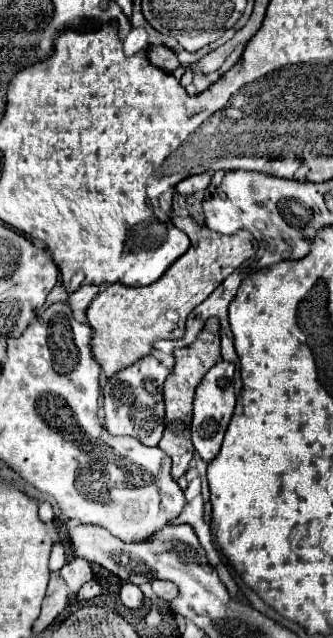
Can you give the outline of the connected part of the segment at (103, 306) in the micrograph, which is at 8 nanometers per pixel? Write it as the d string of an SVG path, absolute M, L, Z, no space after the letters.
M190 215L178 217L174 225L190 237L190 247L166 269L166 273L156 283L144 287L126 287L122 283L108 285L102 293L96 295L86 311L88 323L94 329L92 355L106 377L116 375L118 371L150 355L158 339L180 339L184 335L186 317L192 313L192 309L200 305L258 249L254 237L248 231L220 235L206 229L204 225L194 223Z

